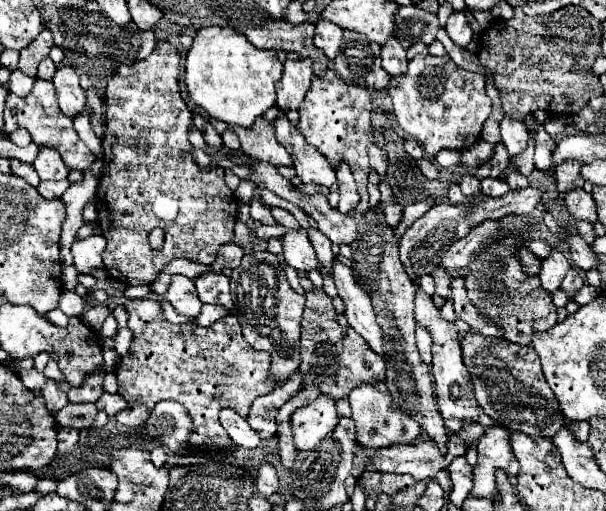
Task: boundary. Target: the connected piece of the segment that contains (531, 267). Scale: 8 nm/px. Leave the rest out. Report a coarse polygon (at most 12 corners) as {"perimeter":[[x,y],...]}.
{"perimeter":[[519,249],[519,259],[529,275],[539,273],[541,261],[529,249]]}

